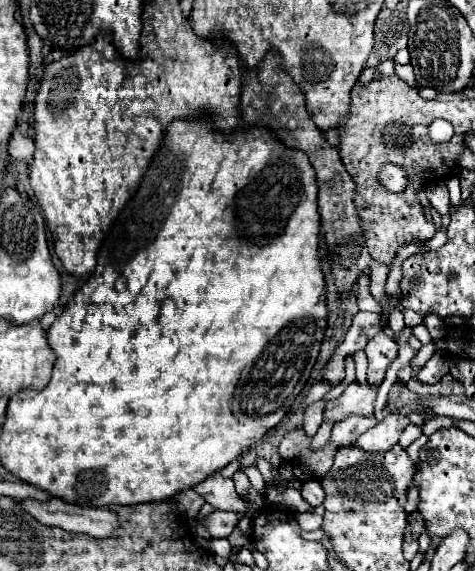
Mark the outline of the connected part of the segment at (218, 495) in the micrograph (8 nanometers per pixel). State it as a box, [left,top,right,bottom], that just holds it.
[193,473,249,517]

